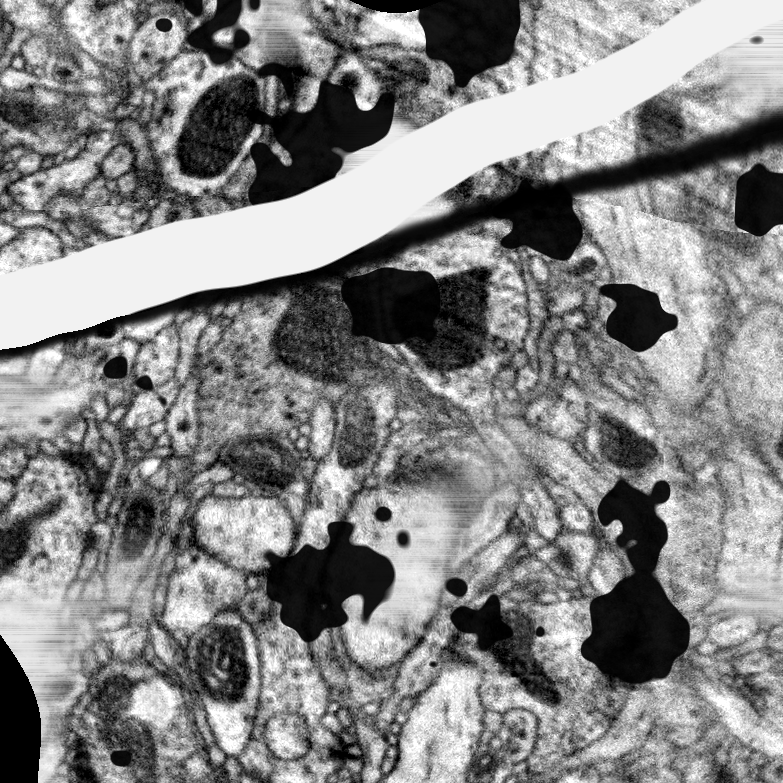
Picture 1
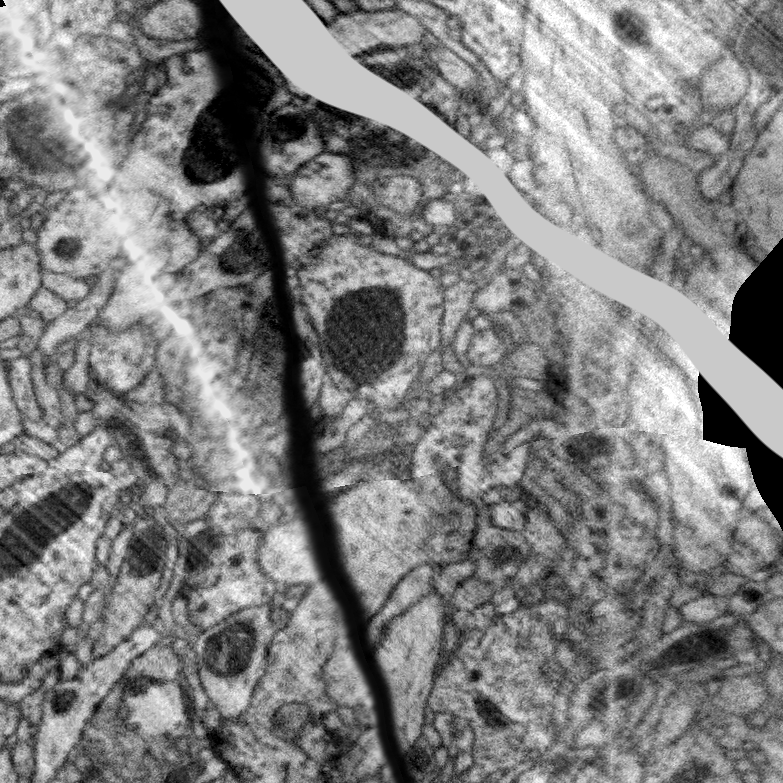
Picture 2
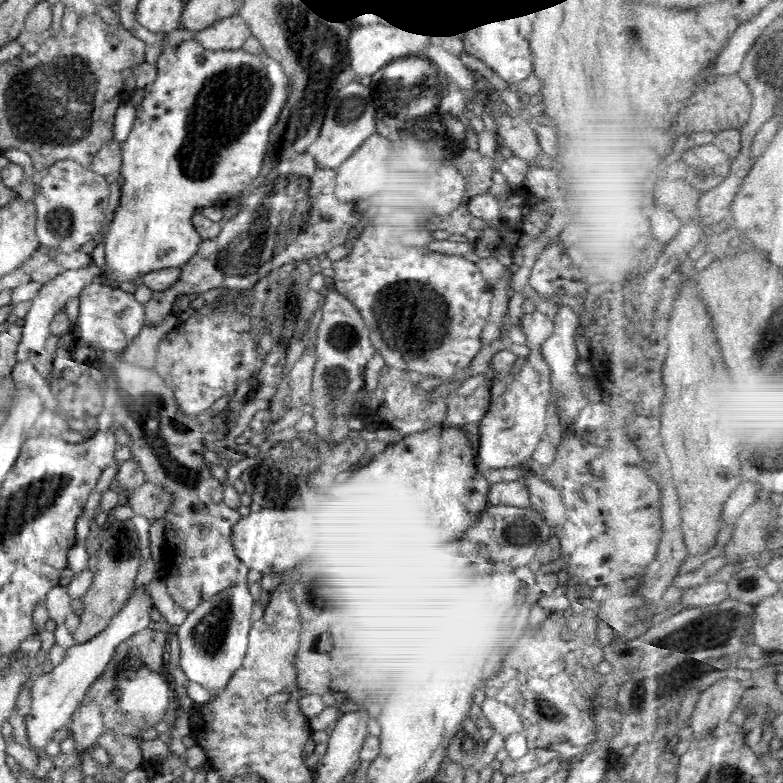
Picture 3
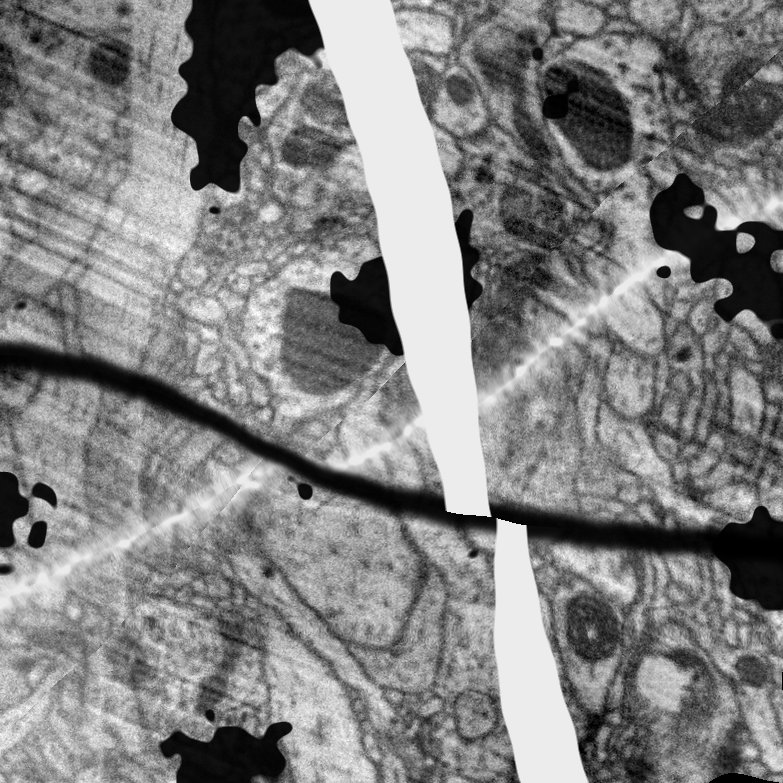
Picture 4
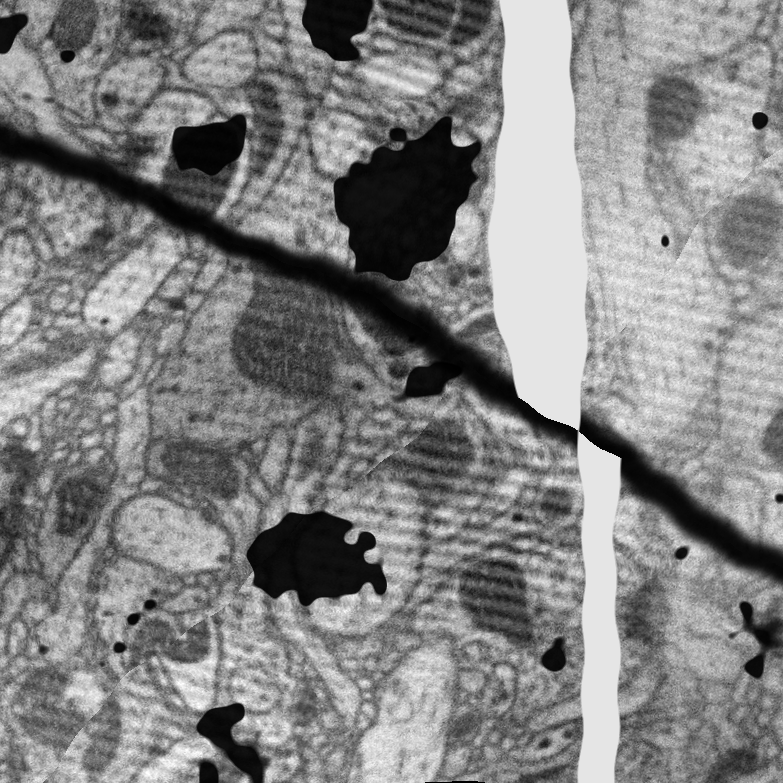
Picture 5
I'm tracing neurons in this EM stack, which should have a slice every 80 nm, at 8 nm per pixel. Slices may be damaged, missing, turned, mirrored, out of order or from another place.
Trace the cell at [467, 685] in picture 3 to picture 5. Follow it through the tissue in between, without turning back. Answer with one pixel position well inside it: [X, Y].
[396, 761]

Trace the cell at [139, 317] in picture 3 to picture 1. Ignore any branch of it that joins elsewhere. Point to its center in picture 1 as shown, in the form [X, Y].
[155, 365]

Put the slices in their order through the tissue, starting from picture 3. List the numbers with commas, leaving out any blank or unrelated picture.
3, 2, 4, 1, 5

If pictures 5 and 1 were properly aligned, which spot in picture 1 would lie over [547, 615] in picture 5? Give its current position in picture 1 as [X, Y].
[559, 662]

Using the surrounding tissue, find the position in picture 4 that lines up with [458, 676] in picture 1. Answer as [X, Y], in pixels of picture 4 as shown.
[293, 671]

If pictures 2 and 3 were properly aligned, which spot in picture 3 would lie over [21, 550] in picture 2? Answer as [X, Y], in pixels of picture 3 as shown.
[4, 537]

